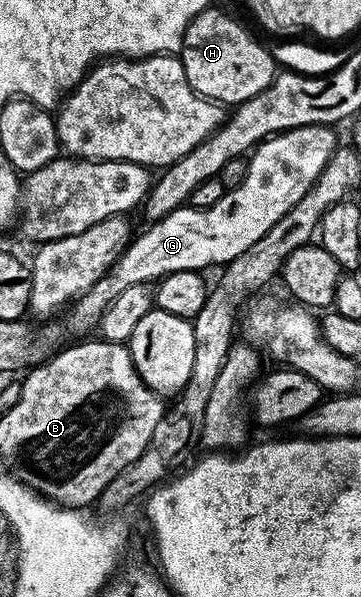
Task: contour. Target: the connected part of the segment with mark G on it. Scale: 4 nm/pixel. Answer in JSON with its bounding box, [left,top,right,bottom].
[73,125,339,335]

